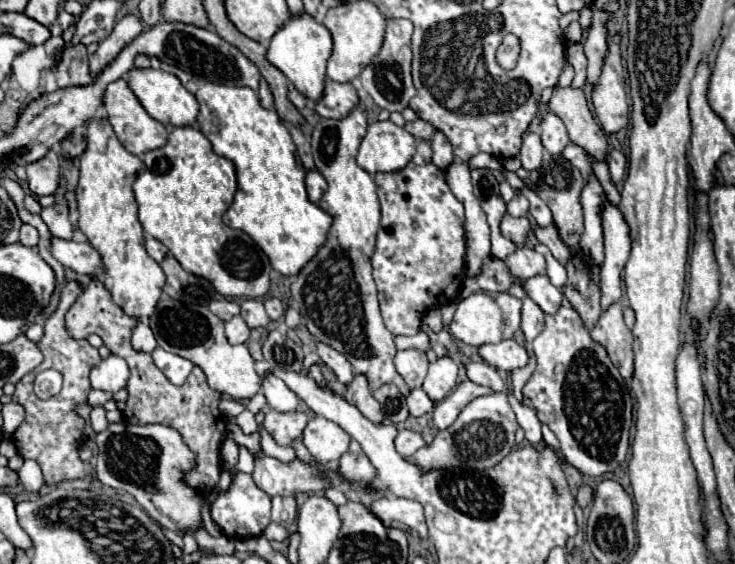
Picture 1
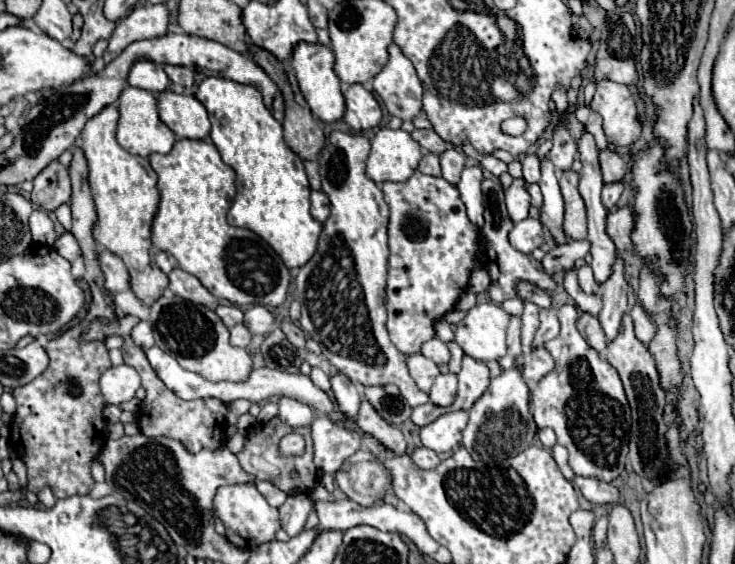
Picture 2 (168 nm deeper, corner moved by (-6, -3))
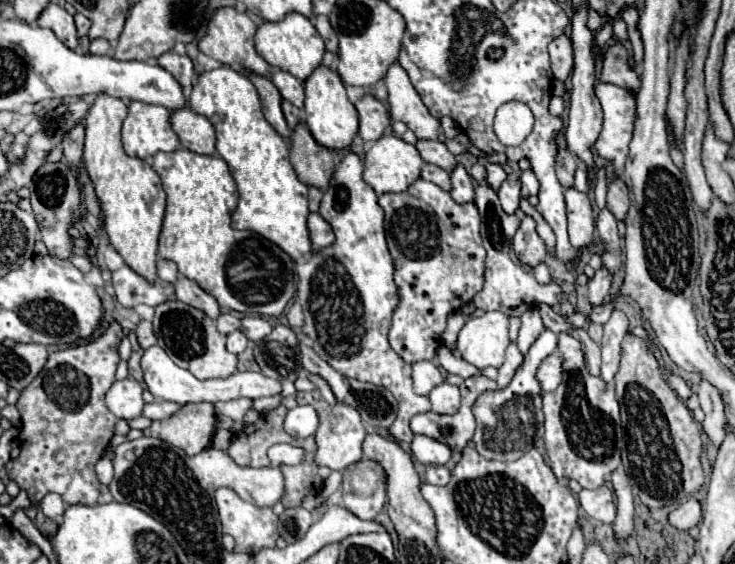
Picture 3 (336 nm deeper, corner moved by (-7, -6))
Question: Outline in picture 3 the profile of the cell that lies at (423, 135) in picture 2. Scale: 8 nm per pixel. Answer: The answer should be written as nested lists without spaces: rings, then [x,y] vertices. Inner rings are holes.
[[[418,140],[416,148],[418,148],[424,162],[436,164],[436,166],[444,168],[446,172],[450,172],[454,168],[454,164],[456,164],[454,154],[450,154],[448,148],[438,140]]]

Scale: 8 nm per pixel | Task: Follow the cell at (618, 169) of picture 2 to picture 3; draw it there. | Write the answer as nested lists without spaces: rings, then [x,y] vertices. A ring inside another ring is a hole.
[[[616,178],[608,184],[608,208],[612,210],[612,214],[618,220],[624,220],[628,208],[630,208],[630,200],[628,200],[628,188],[624,184],[624,180]]]

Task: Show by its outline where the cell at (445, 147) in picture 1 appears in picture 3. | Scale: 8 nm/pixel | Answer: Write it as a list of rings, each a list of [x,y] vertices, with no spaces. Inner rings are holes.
[[[458,162],[456,168],[450,172],[450,180],[452,180],[452,198],[456,202],[472,202],[474,200],[474,186],[472,186],[472,178],[466,172],[466,168]]]

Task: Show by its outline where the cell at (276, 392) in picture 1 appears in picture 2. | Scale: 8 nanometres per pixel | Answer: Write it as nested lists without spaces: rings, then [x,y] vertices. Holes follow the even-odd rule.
[[[281,397],[279,399],[279,417],[291,429],[305,427],[305,425],[313,423],[313,411],[311,411],[311,407],[303,405],[303,403],[295,401],[295,399],[289,399],[289,397]]]

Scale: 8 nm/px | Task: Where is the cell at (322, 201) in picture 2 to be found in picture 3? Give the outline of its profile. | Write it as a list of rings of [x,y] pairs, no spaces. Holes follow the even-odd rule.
[[[310,212],[308,216],[308,230],[312,240],[312,250],[322,250],[334,242],[334,232],[330,230],[330,224],[320,216],[320,212]]]

